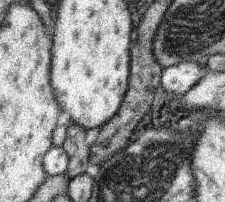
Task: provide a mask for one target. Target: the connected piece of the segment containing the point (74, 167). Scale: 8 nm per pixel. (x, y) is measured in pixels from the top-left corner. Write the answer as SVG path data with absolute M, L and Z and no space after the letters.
M66 120L66 134L62 148L68 157L68 164L65 174L69 179L84 173L87 162L89 161L90 147L87 146L85 139L85 128L80 128L79 124L73 124Z

